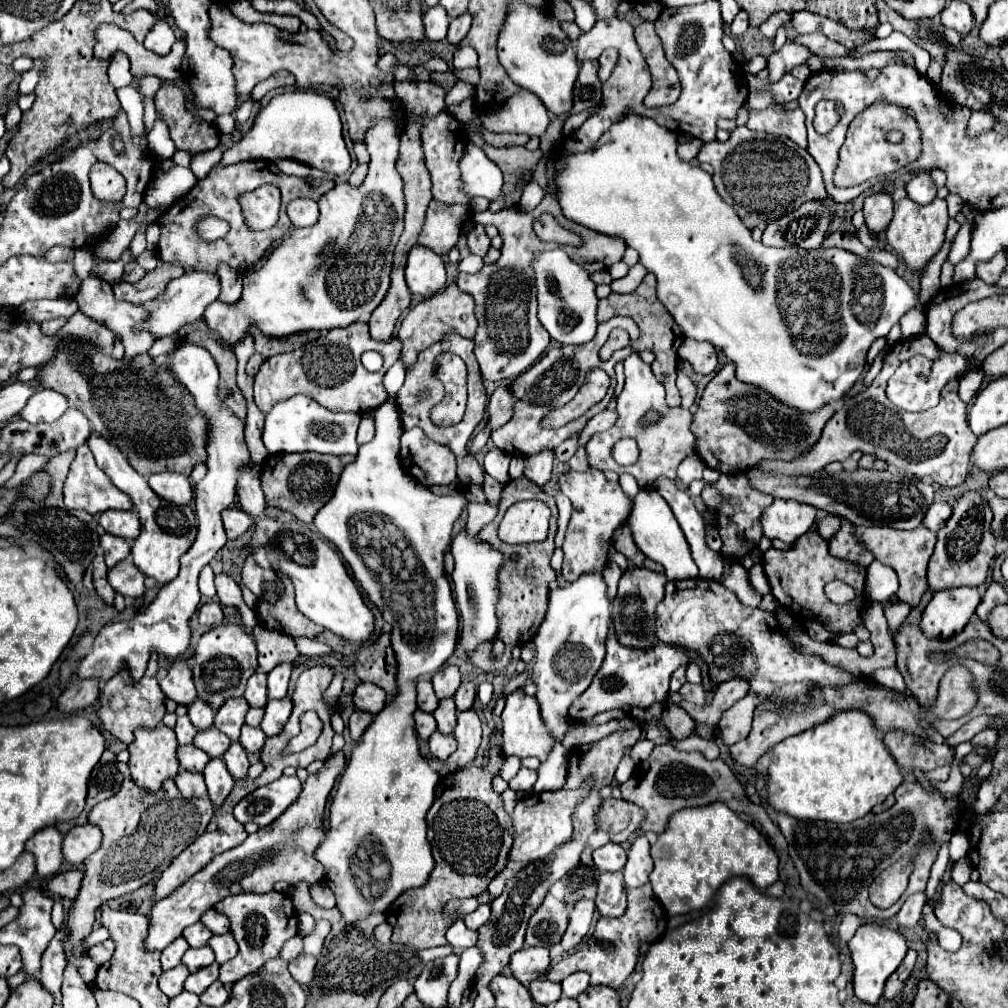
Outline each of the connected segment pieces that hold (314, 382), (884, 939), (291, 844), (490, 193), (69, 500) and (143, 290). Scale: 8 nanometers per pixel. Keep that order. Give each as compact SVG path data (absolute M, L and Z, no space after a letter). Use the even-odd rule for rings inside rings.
M353 322L345 328L333 328L317 340L301 346L299 350L267 358L259 374L255 376L255 404L263 414L267 414L273 404L287 400L295 394L305 394L333 412L375 410L387 400L383 378L389 368L399 360L399 352L399 338L393 336L389 342L373 340L369 334L369 326L363 322ZM367 350L375 350L383 357L383 366L379 372L367 372L363 368L361 354Z
M863 924L855 932L855 936L849 940L849 950L851 950L851 960L853 960L853 992L861 1002L875 1006L879 998L883 996L885 980L903 962L907 954L907 942L895 930L889 930L877 924Z
M335 752L333 756L329 756L323 768L307 778L299 800L291 804L273 824L259 828L255 834L249 834L247 840L237 848L215 856L211 864L207 864L201 872L193 874L191 880L181 884L173 894L165 896L165 900L159 900L151 912L145 948L163 950L169 942L179 938L187 926L195 924L207 908L243 890L259 894L271 892L273 884L279 880L285 880L289 884L295 884L299 880L305 880L307 884L323 882L323 866L313 858L313 852L325 836L323 832L325 802L343 768L345 768L343 752Z
M469 142L463 152L461 178L465 182L463 190L471 198L485 196L489 200L495 200L503 194L503 172L473 142Z
M83 444L83 448L77 448L77 456L75 456L75 460L71 464L71 470L69 470L69 476L65 480L63 494L65 494L65 506L67 508L81 508L81 510L85 510L93 516L99 514L99 512L105 512L105 510L131 510L133 508L131 498L127 494L123 494L107 478L107 474L101 468L97 468L91 450L85 444Z
M159 264L153 272L145 274L139 282L117 282L113 284L113 292L119 300L127 300L131 304L145 304L153 300L155 296L163 294L169 280L179 278L183 274L183 268L179 264Z

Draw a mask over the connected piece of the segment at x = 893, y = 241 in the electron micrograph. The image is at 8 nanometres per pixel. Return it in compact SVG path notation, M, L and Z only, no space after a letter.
M903 198L899 202L895 202L895 216L885 232L885 242L887 246L901 256L903 264L909 270L921 270L927 266L927 262L939 252L941 244L945 242L945 228L947 228L947 202L935 198L931 204L927 206L919 206L909 198Z

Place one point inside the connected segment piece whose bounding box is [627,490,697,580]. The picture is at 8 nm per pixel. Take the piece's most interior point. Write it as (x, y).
(653, 526)

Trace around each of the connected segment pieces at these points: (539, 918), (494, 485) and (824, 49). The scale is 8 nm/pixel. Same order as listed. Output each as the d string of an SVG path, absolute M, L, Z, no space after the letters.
M551 894L545 896L543 904L535 910L535 914L529 920L525 942L527 946L545 946L551 948L561 942L561 936L565 934L569 914L565 910L565 904Z
M485 474L483 490L485 490L485 494L487 494L487 502L489 502L489 504L497 504L497 502L499 502L499 496L501 496L503 486L499 486L499 482L495 482L489 474Z
M821 32L807 34L807 36L795 36L793 40L797 40L797 44L805 44L805 48L809 48L817 56L835 58L835 56L845 56L849 52L845 46L841 46L841 44L825 38Z

